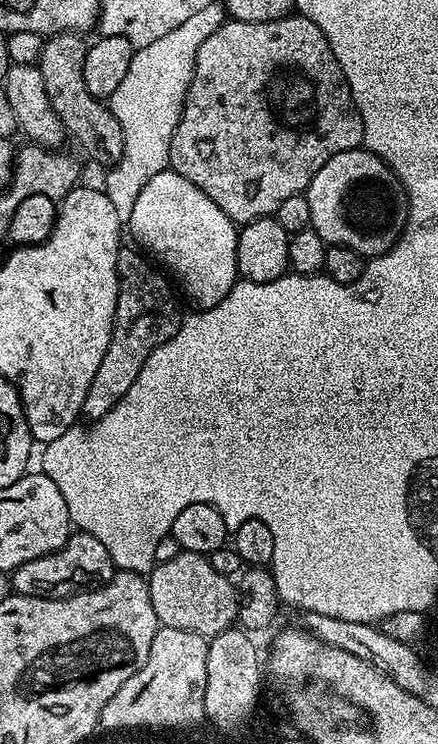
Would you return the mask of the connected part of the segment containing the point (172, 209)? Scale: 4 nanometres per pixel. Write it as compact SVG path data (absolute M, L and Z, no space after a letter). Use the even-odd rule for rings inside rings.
M165 170L142 186L126 228L132 231L135 243L145 253L161 260L159 263L167 269L178 288L180 283L179 291L184 291L197 309L218 306L236 285L237 225L222 214L194 182L182 178L182 174Z

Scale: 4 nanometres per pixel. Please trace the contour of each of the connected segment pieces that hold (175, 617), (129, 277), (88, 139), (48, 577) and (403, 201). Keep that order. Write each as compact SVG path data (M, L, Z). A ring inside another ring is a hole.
M180 550L175 554L177 556L169 560L161 559L155 565L157 568L153 567L146 576L150 602L154 605L154 614L160 627L190 630L190 634L205 638L217 636L233 627L240 614L237 585L229 577L214 570L205 553Z
M121 247L118 254L116 263L118 306L114 310L114 326L110 334L110 346L106 346L106 354L102 354L102 362L98 365L98 371L94 373L94 382L90 382L90 390L86 390L83 415L89 416L89 421L92 422L101 420L124 397L126 390L130 390L130 386L134 386L134 378L138 378L142 366L146 366L146 358L150 358L152 351L162 342L174 338L174 334L180 329L182 311L180 312L180 304L176 301L177 293L174 291L169 277L159 267L151 268L148 265L149 257L143 251L137 250L135 247L132 248Z
M59 32L44 41L44 49L38 61L46 96L50 106L61 120L65 133L76 139L76 144L96 164L113 166L119 163L123 152L122 128L118 119L103 100L94 98L86 90L86 78L82 78L82 66L86 62L88 44L83 35L74 32Z
M76 530L69 536L66 546L54 550L54 554L34 558L34 562L26 562L14 569L10 574L10 588L17 596L41 596L57 600L76 592L87 592L89 588L101 588L112 580L113 575L114 565L110 554L106 554L106 546L102 546L102 542L88 532Z
M363 146L334 154L314 174L306 195L310 202L310 226L329 246L350 246L350 250L371 258L389 252L404 233L408 196L402 182L388 163Z

